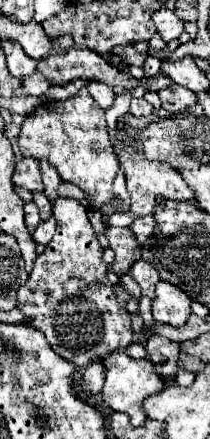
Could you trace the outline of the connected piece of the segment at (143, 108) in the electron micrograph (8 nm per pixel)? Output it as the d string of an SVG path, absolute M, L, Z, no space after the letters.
M134 98L130 104L130 114L148 116L148 114L152 114L152 104L148 104L144 98Z

